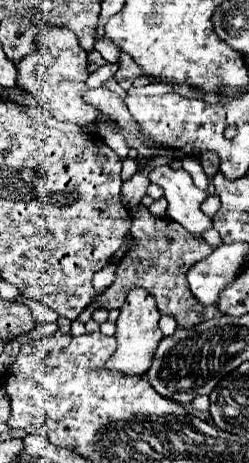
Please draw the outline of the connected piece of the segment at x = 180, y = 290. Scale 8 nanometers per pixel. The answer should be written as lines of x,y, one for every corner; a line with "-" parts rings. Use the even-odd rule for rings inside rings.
135,207
131,211
131,217
135,219
135,227
131,229
131,235
137,239
137,245
133,249
129,249
125,253
125,257
121,259
115,281
103,293
97,293
91,299
89,307
85,307
85,311
79,313
77,321
87,323
93,317
95,309
107,309
107,311
121,309
121,305
127,299
127,293
135,287
145,289
149,295
153,295
159,313
175,317
177,327
195,327
211,317
219,317
221,313
215,311
215,307
203,307
191,295
191,291
187,287
187,279
185,279
187,269
193,263
205,259
213,249
209,247
209,251
207,251
207,243
201,237
187,233
179,223
175,223
167,217
165,219
153,217
145,207

